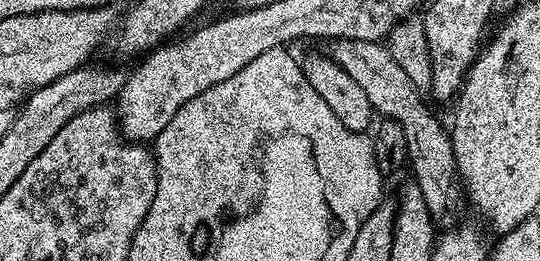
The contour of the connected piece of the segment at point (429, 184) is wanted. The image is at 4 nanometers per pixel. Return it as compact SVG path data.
M335 39L330 45L329 56L345 71L349 71L353 83L357 83L361 91L365 91L372 110L380 118L401 123L401 131L405 131L409 169L415 172L414 184L418 185L425 199L425 207L429 207L431 216L436 222L443 223L450 213L457 212L462 205L465 205L465 190L455 168L450 132L435 118L434 111L423 102L424 94L405 75L386 44L378 41Z

